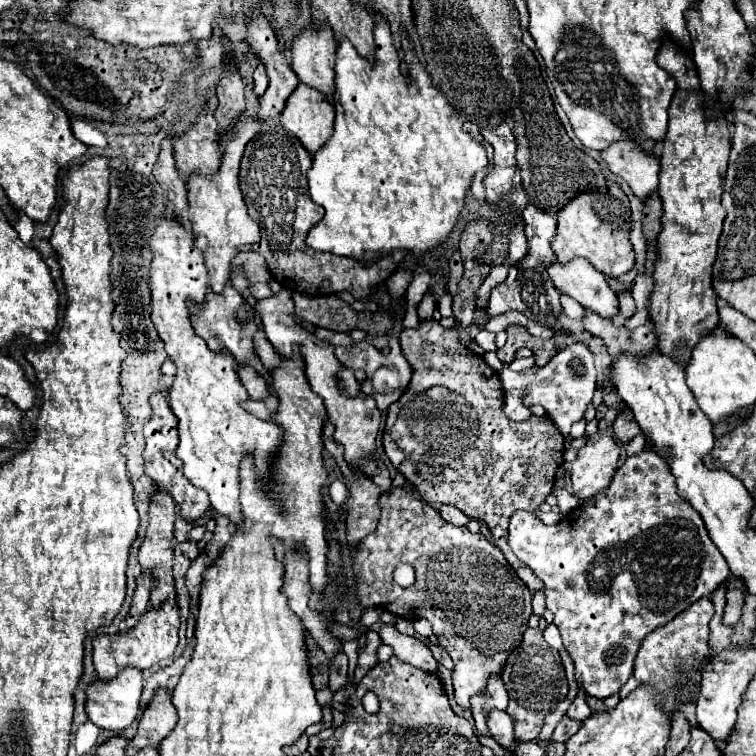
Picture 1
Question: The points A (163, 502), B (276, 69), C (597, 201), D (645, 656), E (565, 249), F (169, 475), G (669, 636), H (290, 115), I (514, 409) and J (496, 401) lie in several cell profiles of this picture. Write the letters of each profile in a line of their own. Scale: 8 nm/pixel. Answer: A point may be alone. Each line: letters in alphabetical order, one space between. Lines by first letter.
A
B
C E
D G
F
H
I
J

